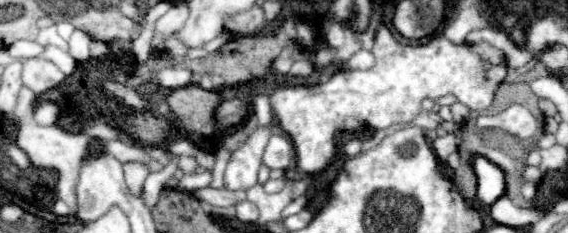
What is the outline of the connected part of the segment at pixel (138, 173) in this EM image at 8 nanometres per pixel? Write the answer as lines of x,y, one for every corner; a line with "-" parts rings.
126,162
124,164
126,186
134,196
142,194
142,186
144,186
144,180
146,180
148,174
150,174
150,170
148,170
146,164
140,164
140,162

